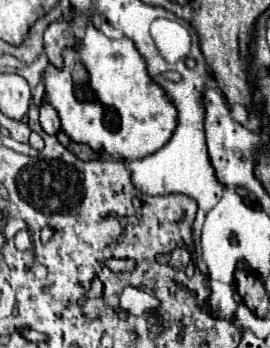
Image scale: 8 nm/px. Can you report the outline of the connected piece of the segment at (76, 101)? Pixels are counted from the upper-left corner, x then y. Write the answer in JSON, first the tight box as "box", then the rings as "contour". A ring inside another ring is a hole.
{"box":[41,22,177,162],"contour":[[[91,22],[85,26],[85,36],[79,38],[79,44],[63,50],[63,68],[47,64],[47,68],[41,74],[41,80],[45,84],[43,100],[57,110],[61,120],[61,130],[73,142],[89,144],[93,150],[103,148],[115,160],[129,162],[153,154],[155,150],[167,144],[177,126],[175,106],[171,104],[167,94],[149,78],[145,60],[137,52],[135,44],[129,38],[111,40]]]}

